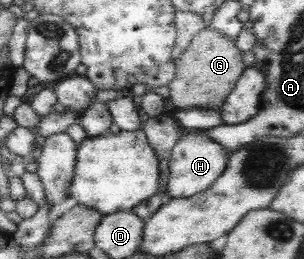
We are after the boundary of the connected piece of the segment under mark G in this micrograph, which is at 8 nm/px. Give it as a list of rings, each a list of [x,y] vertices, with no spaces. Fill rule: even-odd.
[[[210,27],[204,28],[194,38],[189,49],[176,61],[176,79],[168,86],[171,108],[222,108],[247,69],[244,67],[244,53],[236,46],[236,40]]]

